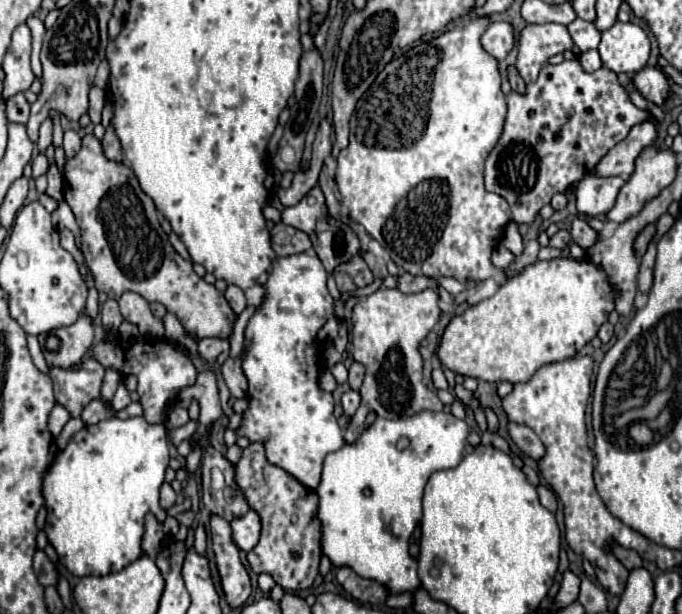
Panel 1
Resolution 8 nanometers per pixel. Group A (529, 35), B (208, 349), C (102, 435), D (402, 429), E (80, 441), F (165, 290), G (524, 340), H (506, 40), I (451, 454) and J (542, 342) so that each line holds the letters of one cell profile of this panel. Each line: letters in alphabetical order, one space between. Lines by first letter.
A
B
C E
D I
F
G J
H

